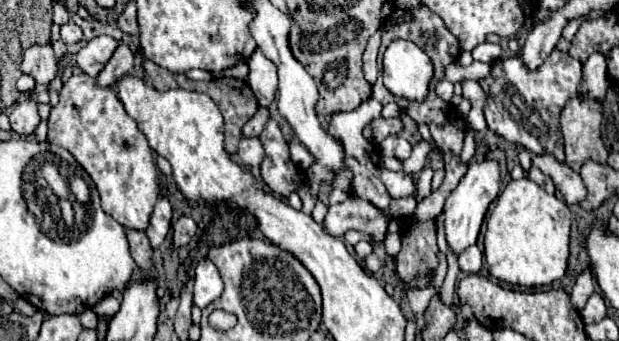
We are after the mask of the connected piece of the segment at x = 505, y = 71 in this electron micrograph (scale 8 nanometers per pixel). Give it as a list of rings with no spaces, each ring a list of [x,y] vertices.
[[[554,49],[552,55],[536,71],[528,71],[518,57],[498,59],[492,65],[490,77],[478,81],[486,93],[484,117],[488,129],[510,143],[526,147],[530,153],[536,155],[550,153],[556,155],[556,159],[564,161],[558,115],[560,107],[564,107],[564,103],[572,95],[578,95],[580,81],[582,81],[582,63],[558,49]]]

